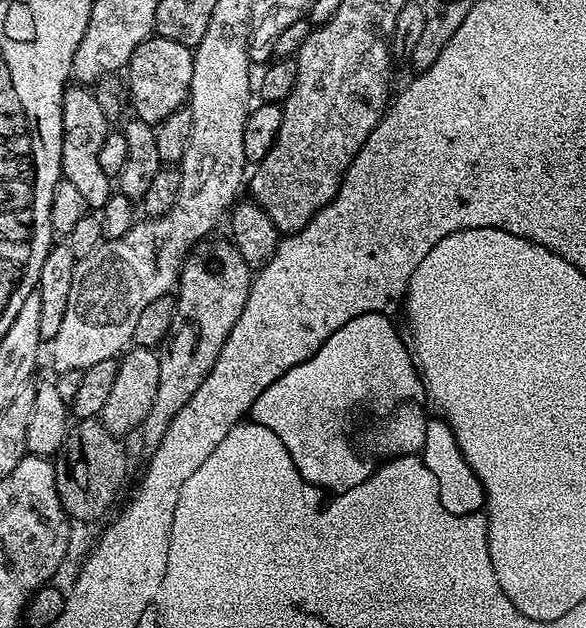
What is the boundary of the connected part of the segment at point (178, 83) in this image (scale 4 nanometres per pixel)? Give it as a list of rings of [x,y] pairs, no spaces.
[[[150,36],[131,56],[127,67],[127,89],[131,110],[142,122],[156,124],[167,120],[171,112],[175,112],[189,101],[189,89],[191,88],[191,76],[193,75],[193,50],[183,44],[175,44],[175,40]]]

